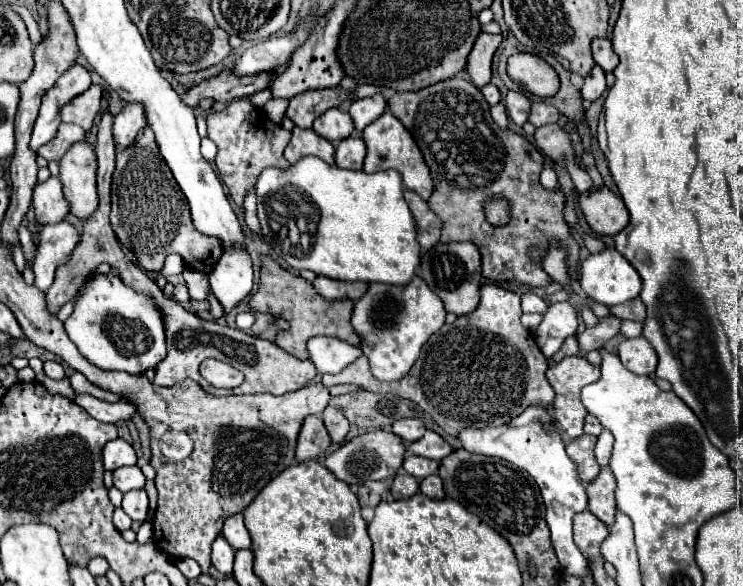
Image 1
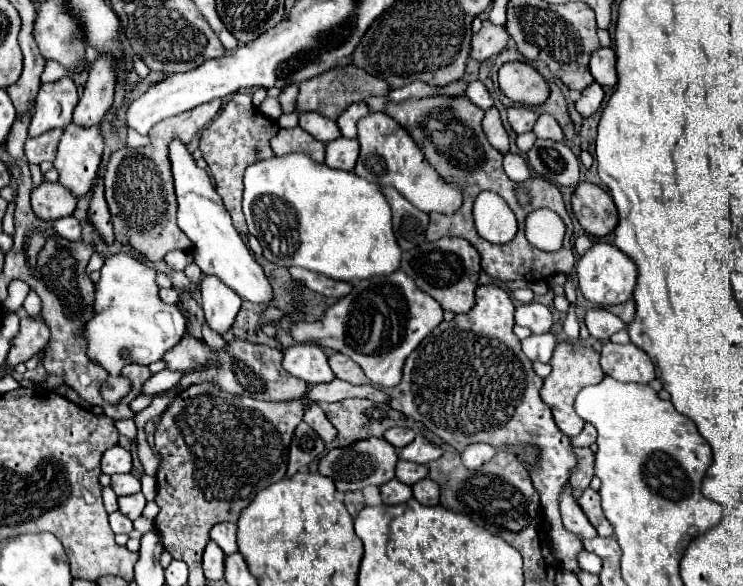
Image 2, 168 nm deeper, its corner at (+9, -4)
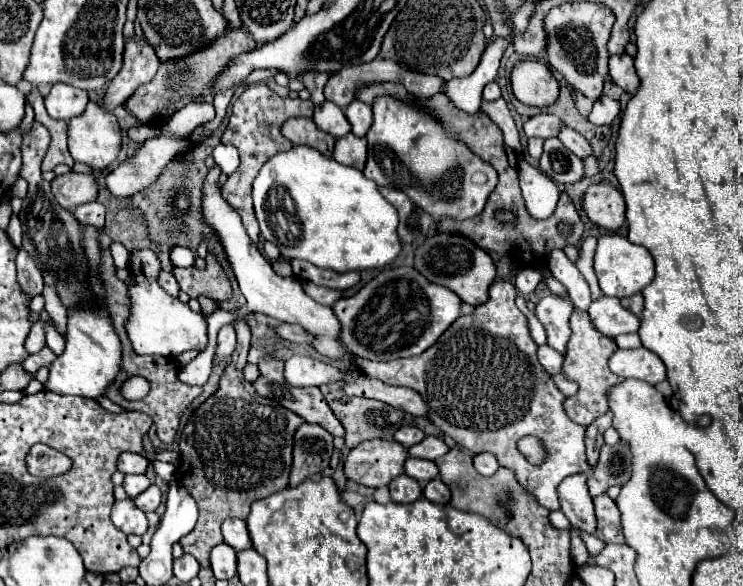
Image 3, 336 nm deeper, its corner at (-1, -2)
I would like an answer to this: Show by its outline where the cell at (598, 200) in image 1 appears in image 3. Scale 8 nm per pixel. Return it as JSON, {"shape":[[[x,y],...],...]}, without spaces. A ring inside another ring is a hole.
{"shape":[[[596,183],[586,189],[584,211],[594,225],[606,231],[618,231],[626,221],[624,195],[610,183]]]}

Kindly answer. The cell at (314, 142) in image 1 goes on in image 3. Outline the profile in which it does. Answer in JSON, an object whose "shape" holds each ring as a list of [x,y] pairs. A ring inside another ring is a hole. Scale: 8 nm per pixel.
{"shape":[[[296,117],[296,119],[288,119],[282,125],[282,135],[286,139],[290,139],[294,145],[308,145],[318,149],[322,155],[330,157],[334,151],[334,143],[336,139],[324,131],[320,131],[316,127],[316,123],[308,117]]]}

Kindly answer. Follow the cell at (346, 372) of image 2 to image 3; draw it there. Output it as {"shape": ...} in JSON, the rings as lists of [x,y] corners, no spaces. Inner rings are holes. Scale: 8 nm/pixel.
{"shape":[[[494,281],[492,287],[490,287],[490,299],[488,299],[484,305],[478,305],[472,315],[468,315],[468,317],[462,315],[460,319],[456,319],[456,323],[452,323],[452,327],[450,327],[428,351],[424,351],[424,355],[412,357],[412,359],[394,359],[394,361],[386,361],[386,363],[368,361],[368,359],[356,359],[356,365],[360,367],[362,373],[366,373],[366,375],[370,375],[370,377],[374,377],[374,379],[380,379],[382,383],[402,385],[402,387],[410,387],[410,389],[418,391],[418,393],[424,397],[424,401],[426,401],[426,405],[428,405],[430,421],[432,421],[436,427],[440,427],[446,435],[450,435],[458,445],[462,445],[462,447],[468,449],[470,453],[476,453],[476,455],[478,455],[478,453],[492,453],[492,455],[496,455],[498,463],[500,463],[502,467],[514,471],[518,483],[520,483],[542,507],[546,507],[546,509],[560,509],[558,493],[556,493],[558,483],[560,483],[562,479],[566,479],[568,475],[574,475],[574,473],[580,473],[580,471],[588,471],[586,449],[584,449],[584,433],[586,433],[586,427],[574,423],[574,421],[566,415],[566,411],[564,411],[564,401],[566,401],[566,397],[556,389],[552,377],[548,379],[548,373],[540,367],[540,363],[538,363],[538,359],[536,359],[536,349],[538,349],[538,345],[536,345],[536,343],[532,341],[532,337],[530,337],[530,329],[528,329],[528,319],[526,319],[526,315],[524,315],[524,313],[516,307],[516,303],[514,303],[516,295],[518,295],[518,291],[516,291],[516,287],[514,287],[510,281]],[[524,435],[536,435],[538,439],[542,439],[542,443],[544,443],[544,447],[546,447],[546,451],[548,451],[548,459],[546,459],[546,463],[542,463],[542,467],[530,465],[530,463],[524,459],[524,455],[516,449],[518,439],[524,437]]]}

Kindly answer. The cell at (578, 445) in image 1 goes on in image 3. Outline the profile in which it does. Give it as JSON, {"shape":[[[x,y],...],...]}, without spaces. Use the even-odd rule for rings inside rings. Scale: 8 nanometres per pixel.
{"shape":[[[618,441],[616,445],[604,445],[600,461],[588,477],[588,489],[592,497],[604,495],[608,487],[622,487],[632,475],[632,453],[628,443]]]}

